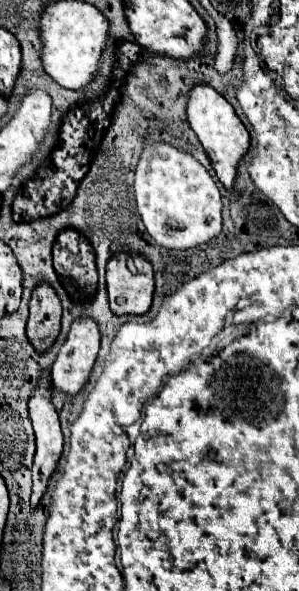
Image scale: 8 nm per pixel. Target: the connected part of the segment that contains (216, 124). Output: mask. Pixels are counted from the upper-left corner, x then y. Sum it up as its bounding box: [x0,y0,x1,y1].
[188,85,250,189]

